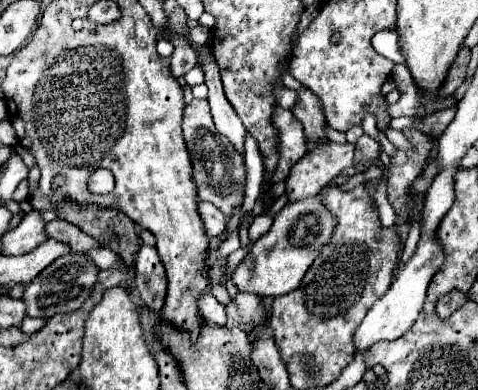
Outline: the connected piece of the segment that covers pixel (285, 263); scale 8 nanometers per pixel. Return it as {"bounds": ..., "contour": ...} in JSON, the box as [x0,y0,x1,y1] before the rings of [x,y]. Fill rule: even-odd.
{"bounds":[230,195,336,297],"contour":[[[320,195],[312,199],[304,199],[304,203],[288,203],[276,217],[268,233],[264,233],[258,241],[250,245],[248,255],[242,263],[230,273],[230,279],[238,287],[238,291],[256,293],[260,297],[278,297],[288,291],[294,291],[304,277],[304,271],[312,265],[312,259],[320,253],[320,247],[332,235],[332,227],[336,219],[324,211],[320,203]]]}

